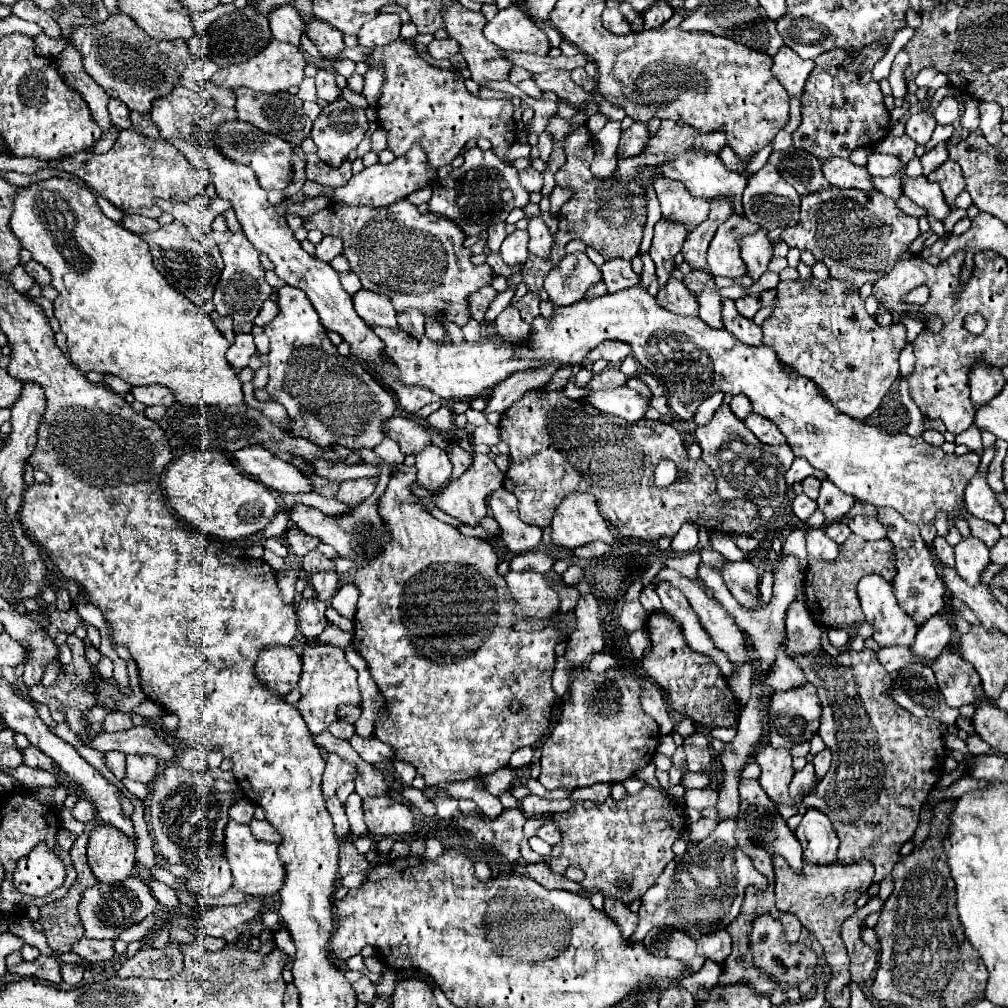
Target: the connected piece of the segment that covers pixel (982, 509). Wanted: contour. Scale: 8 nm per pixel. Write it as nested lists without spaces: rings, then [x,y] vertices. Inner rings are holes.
[[[984,450],[980,468],[978,468],[976,476],[970,480],[970,488],[966,488],[966,506],[972,516],[982,518],[994,526],[1000,526],[1004,522],[1004,508],[1000,506],[994,490],[986,482],[990,462],[992,462],[992,454],[988,454]]]

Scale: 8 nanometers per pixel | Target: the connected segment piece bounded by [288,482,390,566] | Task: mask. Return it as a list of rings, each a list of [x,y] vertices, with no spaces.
[[[378,482],[374,494],[372,494],[366,502],[362,502],[360,506],[352,508],[348,514],[338,516],[338,518],[336,518],[336,516],[326,516],[326,514],[322,514],[320,510],[310,508],[310,506],[304,506],[304,504],[298,504],[298,502],[288,508],[288,514],[290,514],[292,524],[294,524],[296,528],[300,528],[304,534],[310,534],[310,536],[320,538],[322,542],[334,546],[336,552],[338,552],[342,558],[350,558],[350,560],[354,560],[358,566],[362,566],[362,564],[368,564],[374,556],[378,556],[382,544],[386,544],[386,540],[390,540],[390,534],[386,532],[386,524],[382,522],[382,518],[380,518],[380,514],[378,514],[378,500],[380,500],[380,496],[384,494],[386,486],[388,486],[388,484]]]

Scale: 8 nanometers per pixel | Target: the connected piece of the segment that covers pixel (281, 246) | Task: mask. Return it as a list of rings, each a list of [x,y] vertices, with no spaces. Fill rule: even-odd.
[[[212,144],[204,146],[202,154],[214,174],[214,186],[216,186],[218,196],[232,202],[232,208],[236,212],[238,222],[244,228],[246,238],[254,244],[254,248],[258,248],[262,254],[266,254],[274,262],[276,274],[288,286],[300,288],[308,296],[308,300],[320,314],[322,324],[328,330],[338,332],[342,336],[342,340],[350,344],[350,354],[360,358],[362,362],[366,362],[381,377],[383,383],[396,392],[400,406],[408,414],[416,414],[424,404],[436,402],[438,395],[433,392],[419,386],[406,386],[398,380],[398,369],[390,364],[384,356],[384,343],[372,332],[372,328],[368,324],[362,324],[362,320],[358,320],[358,314],[354,312],[352,296],[342,288],[338,272],[328,262],[316,260],[308,252],[304,252],[304,248],[294,238],[294,232],[286,224],[284,216],[278,216],[274,206],[270,206],[270,202],[266,198],[266,190],[262,190],[258,180],[254,180],[254,172],[250,172],[250,168],[244,168],[244,164],[234,164],[232,160],[226,160]]]

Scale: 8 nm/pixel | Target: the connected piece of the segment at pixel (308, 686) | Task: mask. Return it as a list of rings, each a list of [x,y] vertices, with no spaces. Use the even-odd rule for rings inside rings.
[[[312,644],[306,646],[302,652],[302,678],[300,678],[300,692],[302,698],[296,704],[296,710],[300,712],[300,716],[304,718],[308,730],[312,734],[320,734],[324,732],[334,720],[336,720],[336,708],[342,702],[352,702],[358,704],[360,702],[360,692],[358,692],[358,682],[356,682],[356,670],[346,662],[344,650],[332,644]]]

